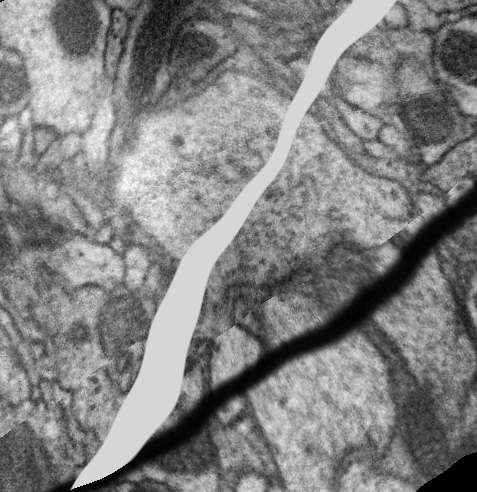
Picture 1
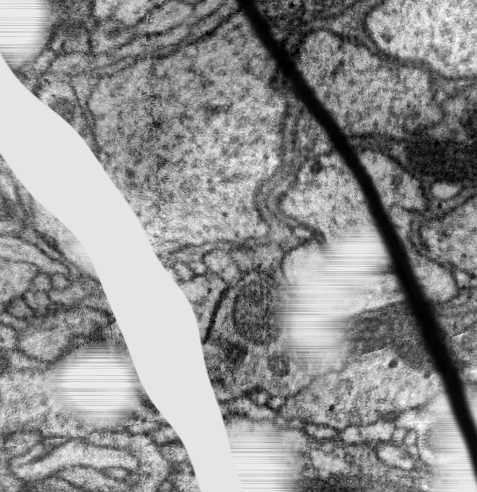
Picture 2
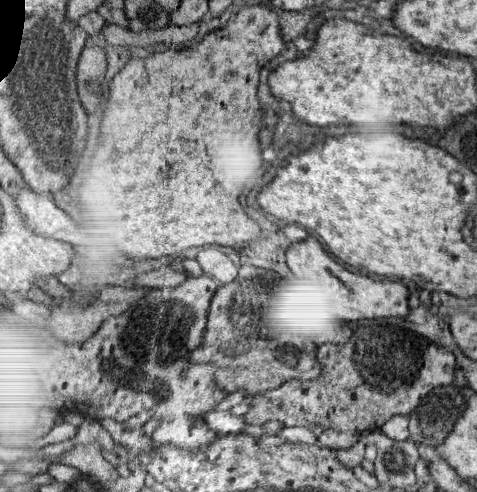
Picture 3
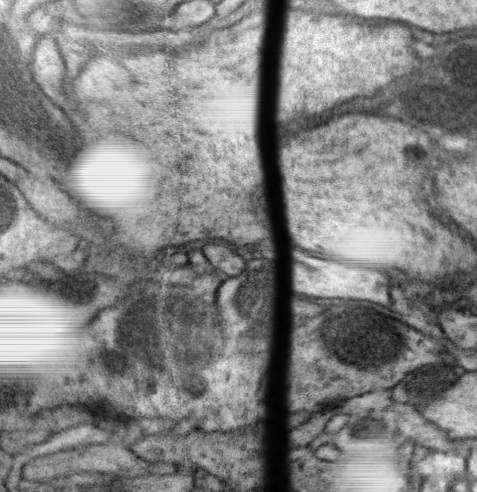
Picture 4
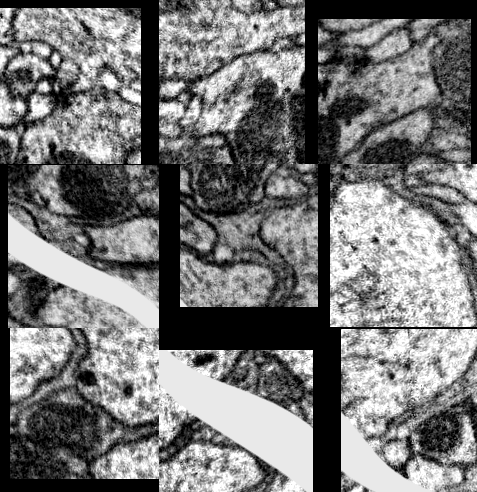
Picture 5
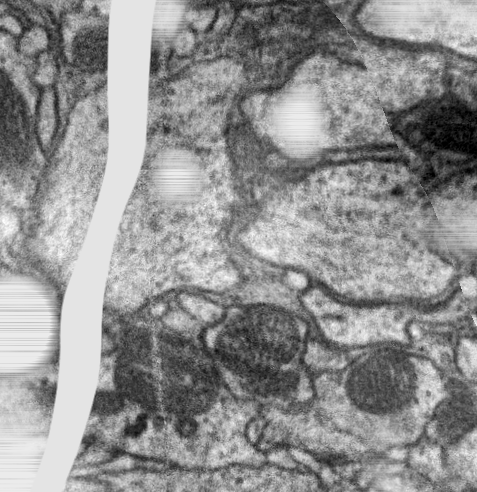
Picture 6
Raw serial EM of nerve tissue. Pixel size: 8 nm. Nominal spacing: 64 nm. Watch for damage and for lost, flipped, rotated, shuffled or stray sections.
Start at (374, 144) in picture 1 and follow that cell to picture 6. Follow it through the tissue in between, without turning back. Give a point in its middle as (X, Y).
(226, 14)

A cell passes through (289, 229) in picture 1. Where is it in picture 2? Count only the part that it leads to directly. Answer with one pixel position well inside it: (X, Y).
(182, 140)

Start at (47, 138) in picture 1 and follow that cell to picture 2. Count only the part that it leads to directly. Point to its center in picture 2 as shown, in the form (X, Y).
(19, 308)

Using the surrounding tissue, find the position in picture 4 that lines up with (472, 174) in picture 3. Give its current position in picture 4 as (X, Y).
(426, 134)

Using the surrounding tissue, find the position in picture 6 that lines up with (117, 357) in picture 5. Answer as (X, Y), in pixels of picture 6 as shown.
(404, 222)

